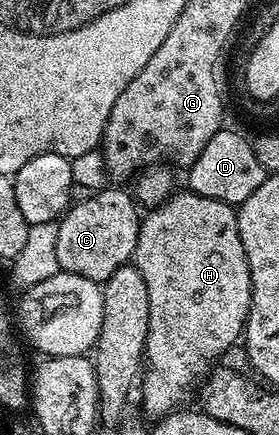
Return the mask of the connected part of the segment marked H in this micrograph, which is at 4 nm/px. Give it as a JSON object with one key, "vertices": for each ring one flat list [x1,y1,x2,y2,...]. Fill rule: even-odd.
{"vertices":[[192,191,174,192,162,205,150,208,142,216,139,227,139,239,135,243,132,264,137,266,139,275,143,275,143,283,147,283,147,299,151,303,149,312,149,330,147,331,147,343,145,344,145,359,143,362,143,376,139,381,139,393,141,389,141,405,145,408,146,418,160,419,168,413,180,410,181,405,189,396,198,392,199,386,209,376,210,367,216,366,217,361,233,344,242,340,245,332,245,321,249,317,251,307,251,271,247,267,247,255,243,251,243,239,239,239,239,223,237,222,237,209,234,206,223,203,219,199,207,199,203,195]]}

